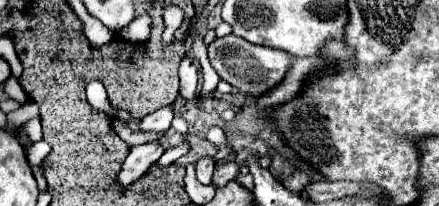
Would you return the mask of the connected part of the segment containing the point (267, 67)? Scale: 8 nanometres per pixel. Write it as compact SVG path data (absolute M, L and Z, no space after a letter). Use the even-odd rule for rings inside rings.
M229 34L225 38L215 38L207 48L209 48L209 60L211 60L215 72L219 74L219 78L229 82L241 94L253 96L253 98L259 98L267 92L271 92L277 84L281 84L287 70L291 68L291 60L293 60L293 56L283 50L255 46L233 34Z

